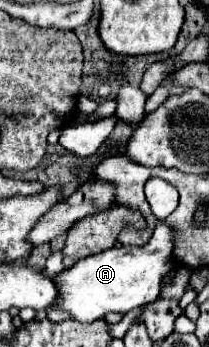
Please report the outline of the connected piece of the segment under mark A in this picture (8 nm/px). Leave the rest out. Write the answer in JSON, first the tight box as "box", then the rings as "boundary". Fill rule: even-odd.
{"box":[54,222,176,322],"boundary":[[[158,222],[150,240],[142,246],[110,248],[80,260],[70,270],[64,270],[54,278],[60,300],[54,308],[68,310],[78,322],[94,322],[108,312],[130,312],[132,308],[154,302],[160,296],[162,280],[176,268],[174,260],[174,228]]]}

